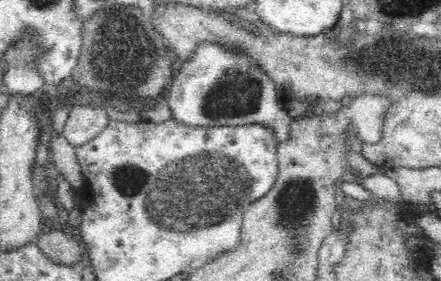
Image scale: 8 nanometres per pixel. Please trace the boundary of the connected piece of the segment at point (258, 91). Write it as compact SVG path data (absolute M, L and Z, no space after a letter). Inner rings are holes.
M203 41L197 45L195 55L183 64L177 77L171 79L169 95L167 95L166 100L171 109L173 120L188 127L239 126L263 123L263 126L267 126L273 132L277 143L281 144L291 138L290 123L293 119L289 116L288 107L277 98L275 91L277 91L275 82L256 61L238 53L238 51L230 51L230 49L225 49L216 43Z

